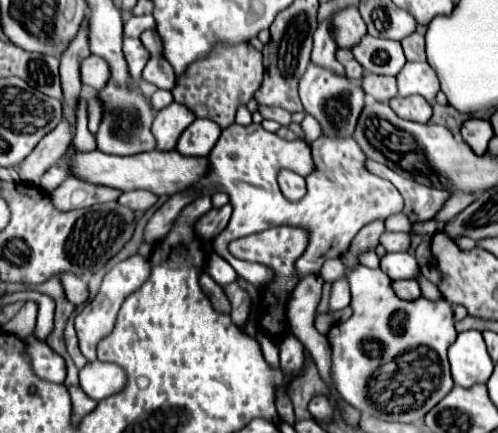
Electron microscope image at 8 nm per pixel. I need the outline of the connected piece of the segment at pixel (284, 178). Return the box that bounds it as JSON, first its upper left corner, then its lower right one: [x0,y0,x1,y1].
[277,169,305,201]

